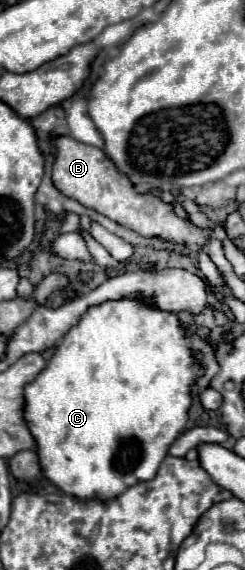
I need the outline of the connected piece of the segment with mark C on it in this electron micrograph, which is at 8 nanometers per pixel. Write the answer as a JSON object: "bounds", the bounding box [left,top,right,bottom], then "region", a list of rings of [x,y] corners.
{"bounds":[24,299,202,503],"region":[[[122,299],[122,301],[106,301],[104,305],[98,305],[94,309],[88,309],[80,323],[76,327],[72,327],[66,337],[62,339],[62,343],[56,347],[54,355],[50,357],[46,369],[24,387],[24,421],[36,441],[36,449],[38,449],[38,463],[42,469],[42,477],[46,481],[50,481],[52,485],[56,485],[64,495],[76,497],[82,503],[88,501],[112,501],[118,495],[122,495],[128,487],[144,483],[144,481],[152,481],[162,459],[168,453],[170,443],[184,431],[186,421],[188,421],[188,409],[192,405],[192,395],[190,395],[190,387],[192,383],[202,375],[202,367],[196,365],[192,361],[192,353],[184,343],[186,337],[186,329],[178,323],[174,313],[166,313],[166,311],[158,311],[152,309],[148,305],[142,305],[142,301],[134,301],[134,299]]]}

